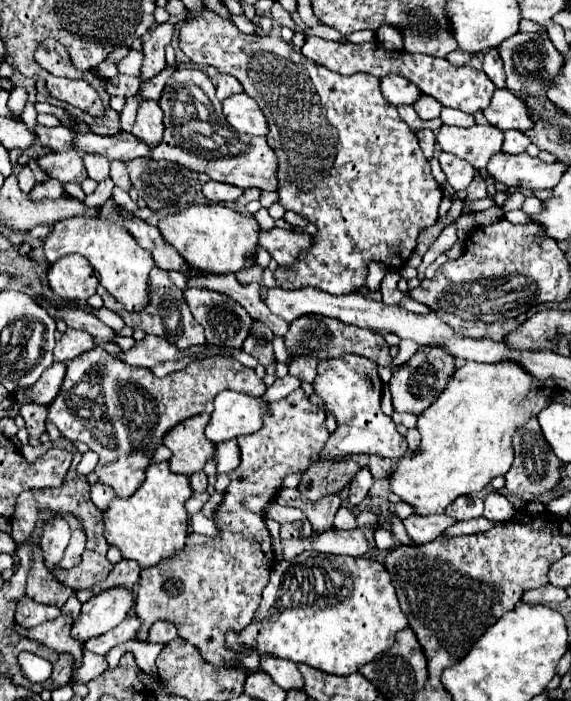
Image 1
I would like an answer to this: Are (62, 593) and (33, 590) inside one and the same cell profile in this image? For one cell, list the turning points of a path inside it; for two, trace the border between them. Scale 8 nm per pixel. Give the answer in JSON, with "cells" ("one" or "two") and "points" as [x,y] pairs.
{"cells":"one","points":[[48,591]]}

